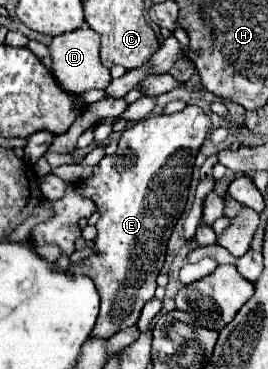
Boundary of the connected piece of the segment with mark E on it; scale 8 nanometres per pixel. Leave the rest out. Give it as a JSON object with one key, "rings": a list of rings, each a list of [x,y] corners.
{"rings":[[[190,103],[182,111],[172,113],[172,115],[146,117],[130,125],[122,133],[116,155],[104,157],[94,169],[94,175],[78,183],[78,191],[90,197],[100,209],[100,219],[96,223],[98,235],[94,241],[96,243],[94,255],[88,257],[84,265],[74,269],[74,273],[88,275],[100,293],[100,315],[92,331],[94,337],[114,335],[122,329],[136,325],[144,303],[154,297],[156,275],[162,271],[162,265],[164,265],[168,237],[178,217],[182,215],[186,199],[188,199],[188,185],[192,177],[194,159],[202,143],[210,135],[210,131],[212,131],[210,117],[198,105],[190,105]]]}

